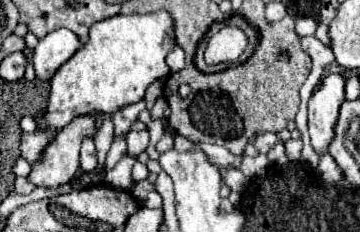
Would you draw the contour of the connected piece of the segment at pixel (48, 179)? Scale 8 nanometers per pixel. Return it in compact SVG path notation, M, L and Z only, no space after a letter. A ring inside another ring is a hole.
M97 114L73 118L45 150L43 158L33 164L29 180L35 186L59 188L79 172L79 148L83 138L93 138L97 132Z

